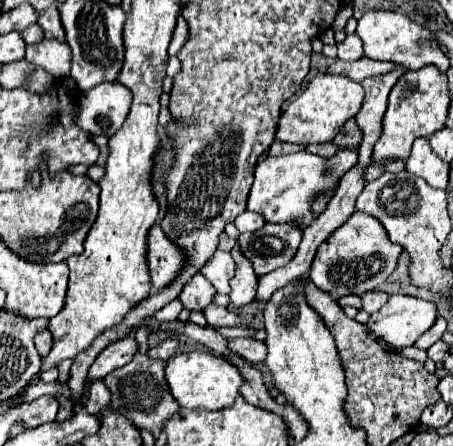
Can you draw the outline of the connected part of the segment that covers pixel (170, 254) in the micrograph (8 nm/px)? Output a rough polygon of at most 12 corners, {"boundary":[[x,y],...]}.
{"boundary":[[159,224],[149,230],[151,284],[163,290],[185,266]]}

